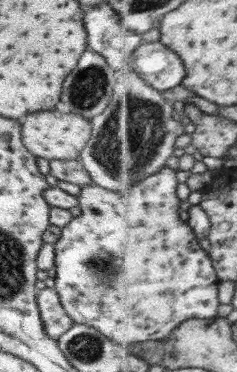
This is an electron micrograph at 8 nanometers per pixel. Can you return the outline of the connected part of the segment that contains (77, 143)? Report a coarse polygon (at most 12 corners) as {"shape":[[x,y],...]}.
{"shape":[[55,110],[27,114],[22,142],[39,158],[73,160],[90,119]]}

